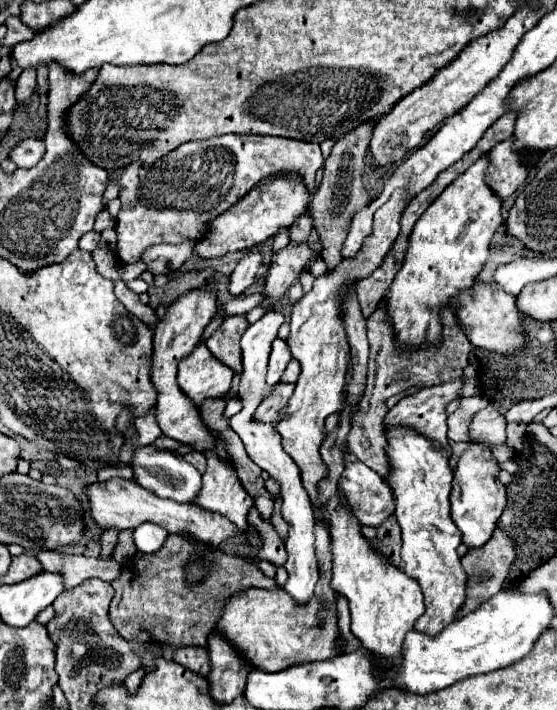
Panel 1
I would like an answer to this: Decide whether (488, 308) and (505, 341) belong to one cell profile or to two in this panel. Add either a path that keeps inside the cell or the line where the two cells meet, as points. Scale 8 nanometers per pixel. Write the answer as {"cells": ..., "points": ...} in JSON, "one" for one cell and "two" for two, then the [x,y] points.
{"cells":"one","points":[[502,333]]}

